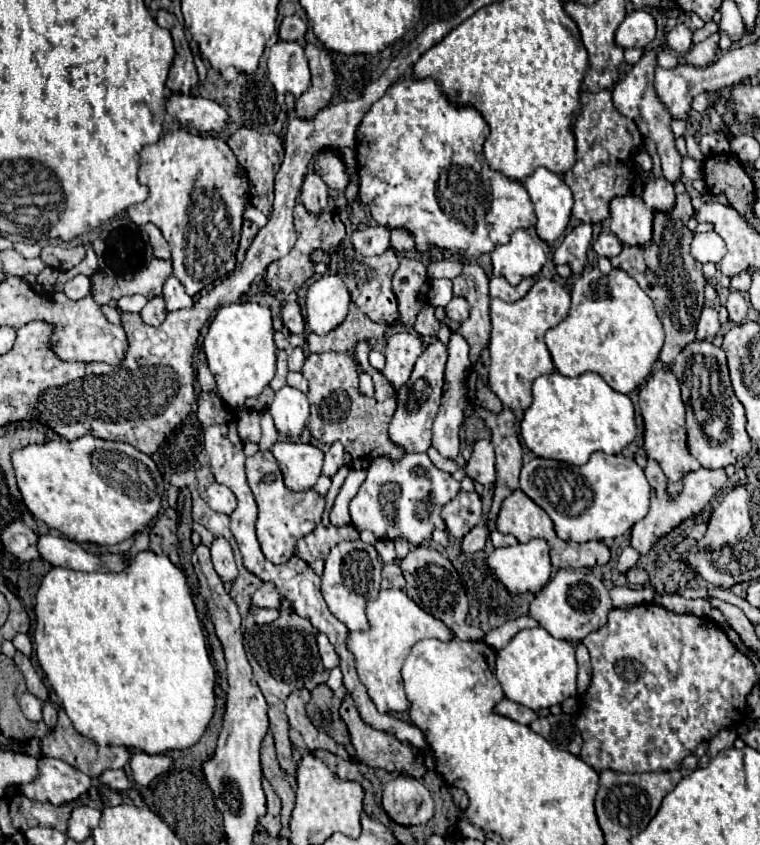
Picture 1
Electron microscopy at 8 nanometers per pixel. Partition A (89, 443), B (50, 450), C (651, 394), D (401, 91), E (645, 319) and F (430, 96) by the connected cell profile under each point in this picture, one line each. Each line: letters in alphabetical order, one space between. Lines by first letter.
A B
C
D F
E

